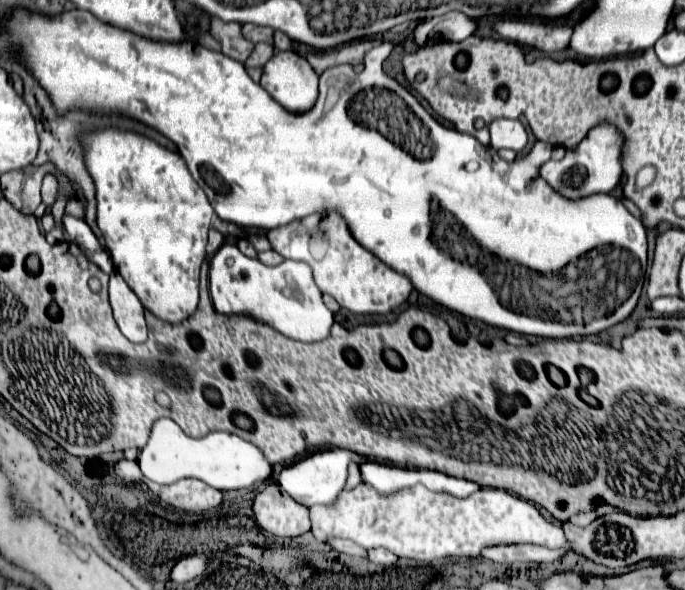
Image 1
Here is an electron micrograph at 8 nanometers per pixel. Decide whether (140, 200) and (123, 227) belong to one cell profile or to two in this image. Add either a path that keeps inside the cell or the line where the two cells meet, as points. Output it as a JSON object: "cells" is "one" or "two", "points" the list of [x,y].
{"cells":"one","points":[[114,220],[121,229]]}

